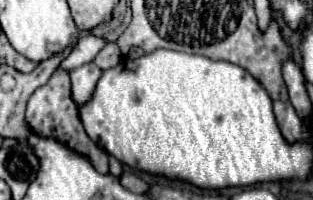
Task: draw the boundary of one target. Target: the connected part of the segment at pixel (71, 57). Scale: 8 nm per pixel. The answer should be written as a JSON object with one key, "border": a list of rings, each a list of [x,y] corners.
{"border":[[[94,34],[82,36],[82,38],[74,44],[72,52],[60,62],[60,68],[70,72],[70,70],[74,70],[74,68],[78,68],[78,66],[84,66],[84,64],[92,62],[94,56],[104,48],[104,44],[106,44],[106,42],[104,42],[102,38],[98,38],[98,36],[94,36]]]}

